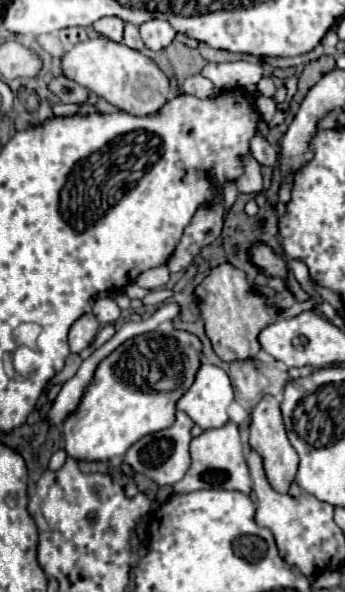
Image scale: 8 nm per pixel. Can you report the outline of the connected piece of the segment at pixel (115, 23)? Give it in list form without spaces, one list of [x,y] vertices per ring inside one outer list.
[[[109,16],[109,18],[99,18],[95,24],[93,24],[93,30],[113,42],[121,42],[123,40],[123,20],[121,18],[115,18],[115,16]]]

